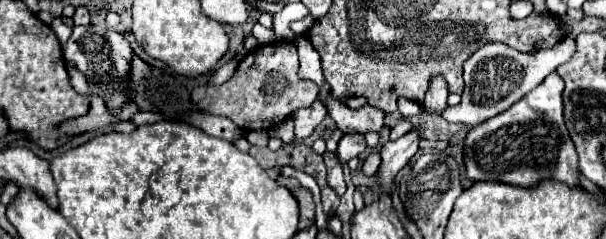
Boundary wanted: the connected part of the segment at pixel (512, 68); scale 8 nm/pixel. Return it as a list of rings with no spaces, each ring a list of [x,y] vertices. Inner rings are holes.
[[[563,38],[553,48],[539,50],[535,54],[523,54],[523,52],[509,48],[507,44],[489,42],[465,60],[465,64],[463,64],[465,88],[461,94],[461,104],[455,108],[447,108],[443,112],[443,118],[449,122],[463,122],[473,128],[473,126],[485,122],[487,118],[493,118],[493,116],[501,114],[503,110],[511,108],[529,90],[533,90],[537,84],[541,84],[545,80],[545,76],[549,76],[563,62],[567,62],[573,54],[575,54],[575,42],[571,38]]]

